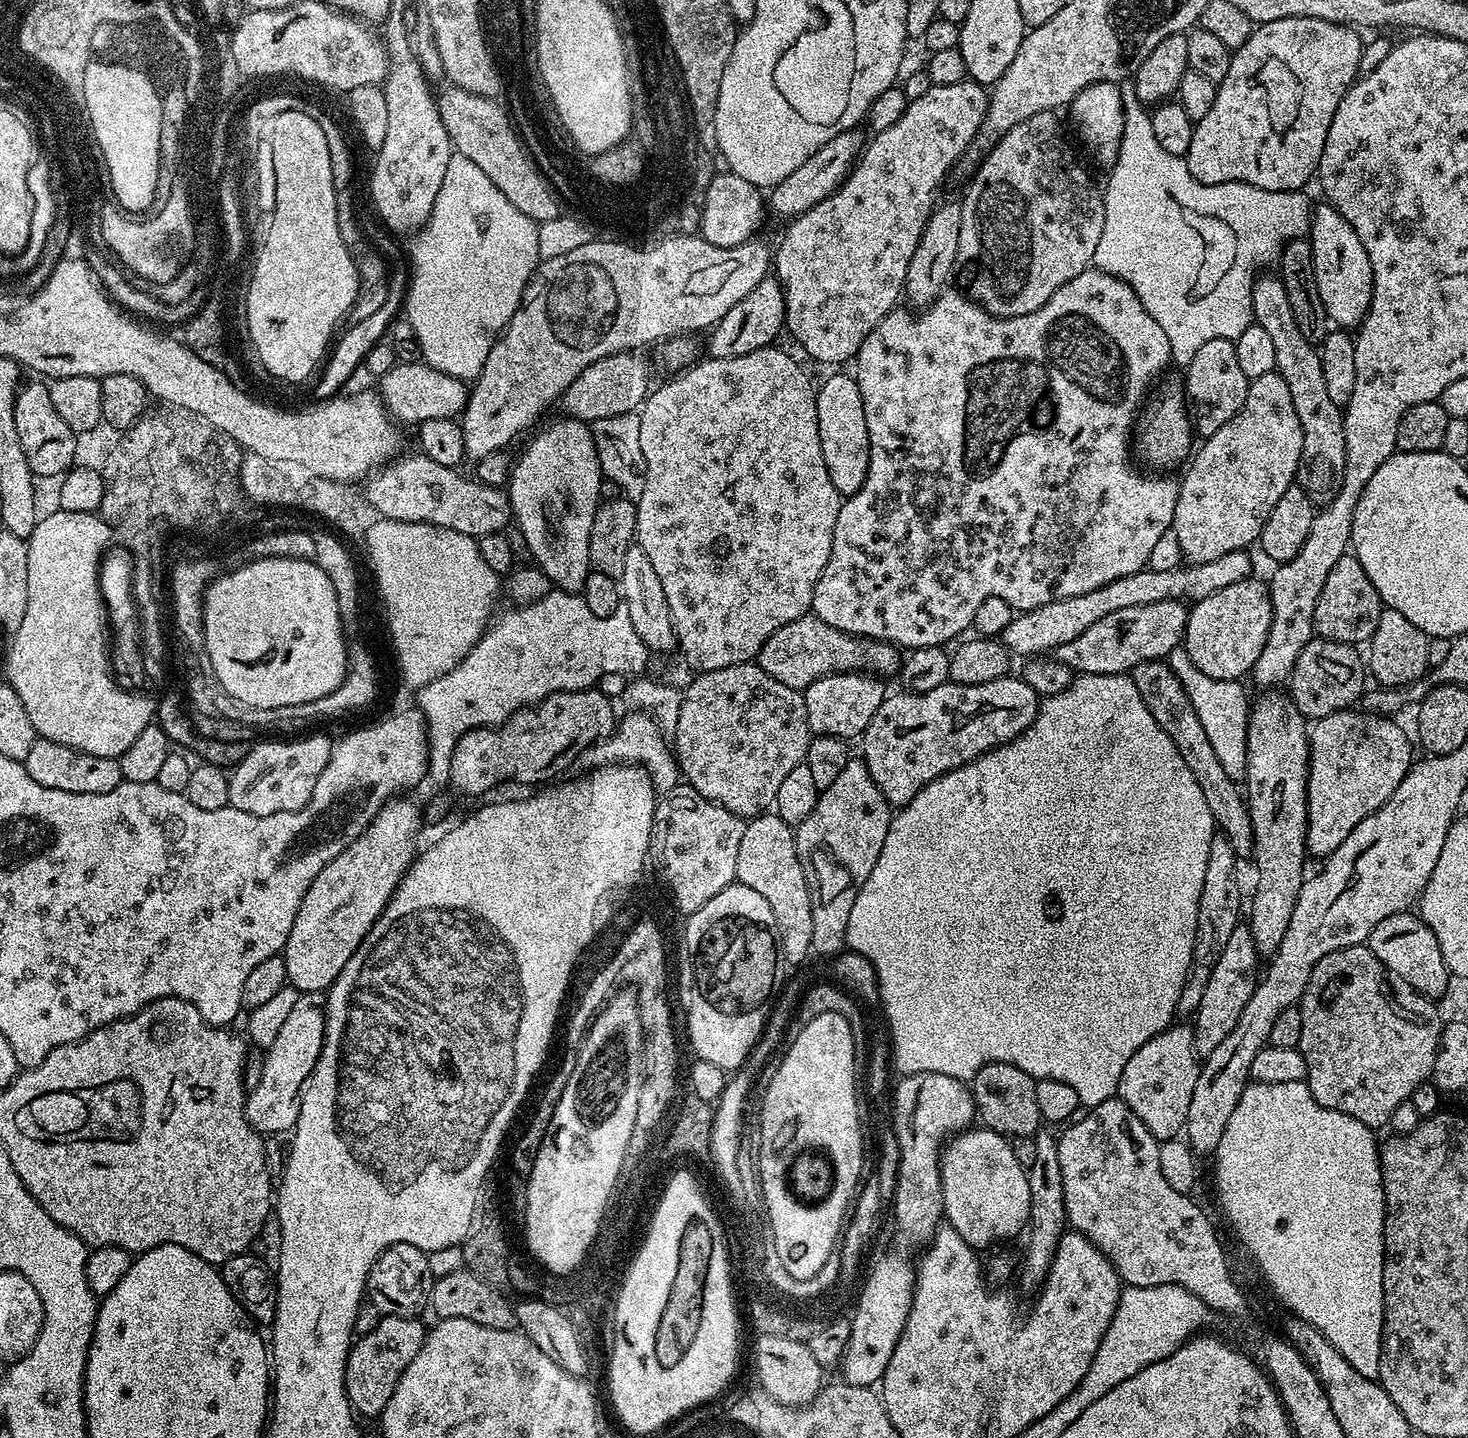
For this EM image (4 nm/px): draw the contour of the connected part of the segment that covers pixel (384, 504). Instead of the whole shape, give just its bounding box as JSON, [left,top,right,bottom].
[363,454,513,538]

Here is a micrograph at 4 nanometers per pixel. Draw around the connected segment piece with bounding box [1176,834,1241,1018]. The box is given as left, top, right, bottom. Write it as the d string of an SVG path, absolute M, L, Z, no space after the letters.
M1213 835L1210 842L1210 858L1206 858L1206 878L1202 882L1202 894L1198 902L1198 922L1192 961L1186 974L1186 982L1182 986L1182 994L1178 998L1177 1017L1195 1017L1202 1002L1202 994L1206 991L1206 982L1210 982L1210 974L1214 974L1214 966L1218 966L1218 958L1222 958L1222 950L1226 950L1230 934L1241 923L1240 876L1236 873L1236 864L1238 857L1234 854L1234 846L1230 846L1227 836Z

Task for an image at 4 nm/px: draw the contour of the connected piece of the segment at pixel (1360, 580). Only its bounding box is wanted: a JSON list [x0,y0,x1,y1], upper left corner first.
[1314,554,1381,645]

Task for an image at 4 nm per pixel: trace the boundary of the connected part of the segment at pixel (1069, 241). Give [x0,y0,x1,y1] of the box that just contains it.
[956,111,1104,316]

